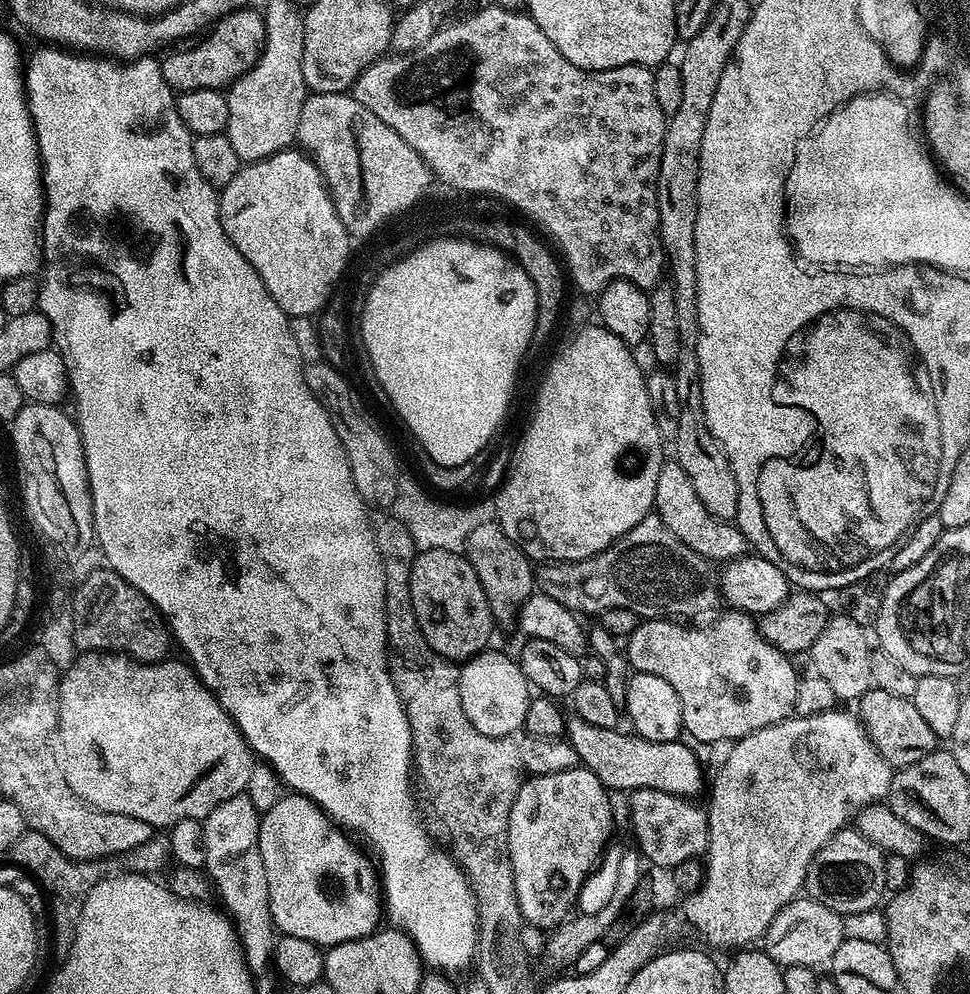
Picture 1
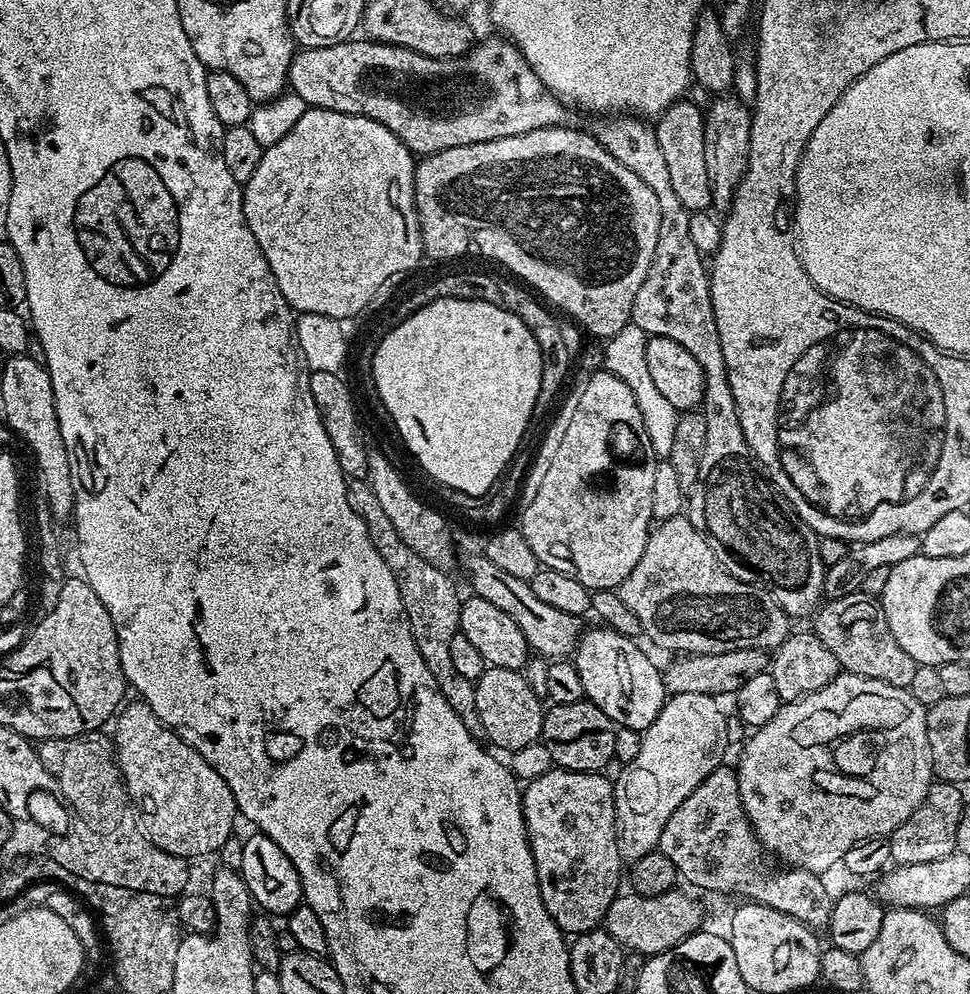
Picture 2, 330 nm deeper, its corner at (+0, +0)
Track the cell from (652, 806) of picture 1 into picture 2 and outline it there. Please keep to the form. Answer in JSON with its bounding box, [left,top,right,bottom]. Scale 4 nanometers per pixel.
[658,766,834,930]

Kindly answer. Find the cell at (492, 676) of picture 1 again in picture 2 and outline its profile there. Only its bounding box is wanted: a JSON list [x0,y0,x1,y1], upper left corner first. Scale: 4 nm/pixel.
[474,666,546,754]

